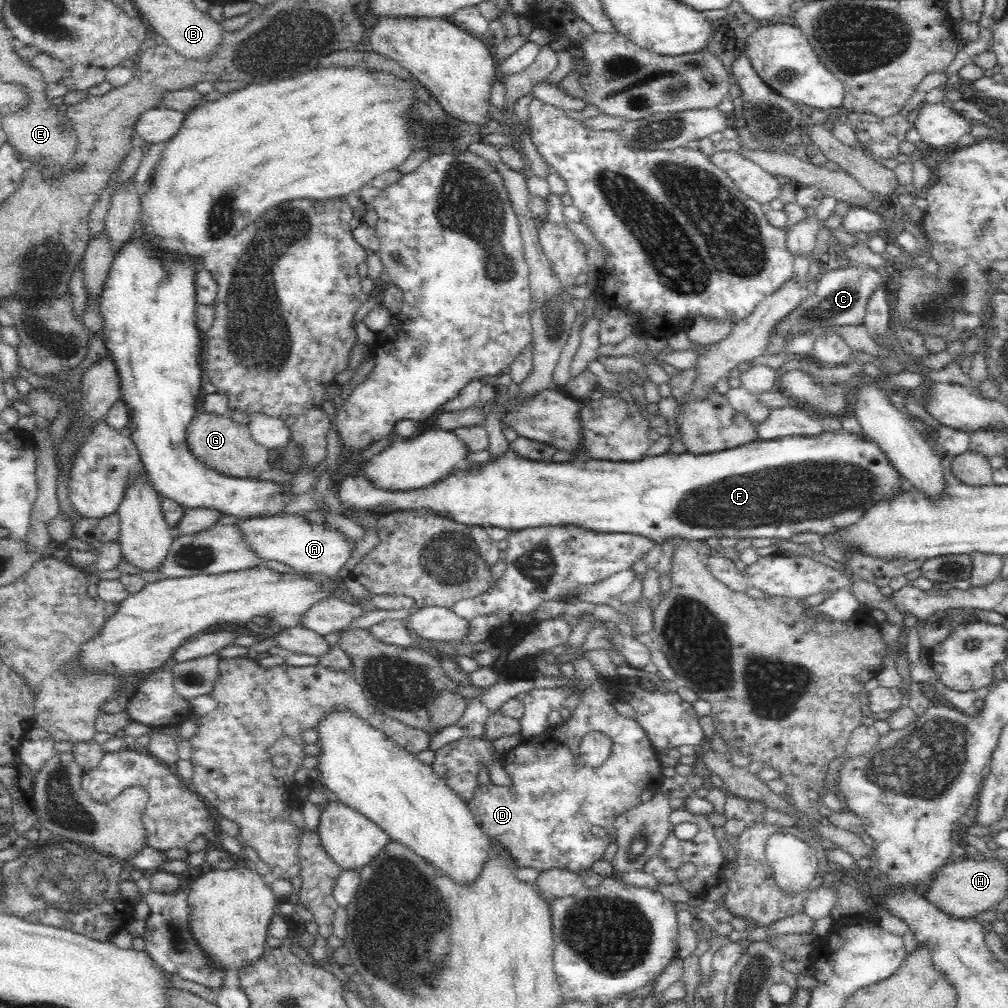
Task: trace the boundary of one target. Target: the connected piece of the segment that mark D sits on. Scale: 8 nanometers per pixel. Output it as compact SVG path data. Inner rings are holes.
M600 676L599 680L596 680L594 684L586 690L582 699L578 704L576 704L576 708L569 722L563 722L560 726L556 726L554 728L549 727L540 735L522 738L523 740L518 744L518 746L512 748L512 750L504 755L503 768L512 780L512 784L509 787L495 785L491 782L489 785L480 783L476 790L474 790L473 798L467 803L471 813L474 815L474 819L482 828L484 835L490 839L492 844L497 848L505 850L505 852L512 857L512 861L516 863L517 867L536 868L536 870L539 871L550 870L550 868L562 868L575 873L584 873L585 871L588 871L596 860L603 858L604 850L606 850L608 843L615 840L615 821L618 819L618 816L620 816L620 814L624 814L624 812L631 808L644 804L654 796L654 793L657 793L660 790L660 785L665 777L662 773L663 768L657 758L658 752L652 745L650 738L643 730L643 727L635 720L635 718L621 716L617 712L616 708L612 704L614 699L616 699L616 694L617 693L612 684L609 684L606 678ZM590 732L602 732L613 741L610 757L598 768L587 766L579 758L578 754L578 746L581 744L583 737ZM593 826L604 828L604 830L607 831L606 834L608 836L606 836L606 838L596 838L596 836L591 832Z

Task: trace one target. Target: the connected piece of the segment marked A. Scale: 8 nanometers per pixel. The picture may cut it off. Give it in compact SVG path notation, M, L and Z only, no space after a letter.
M283 513L280 515L270 515L265 517L248 517L235 524L241 534L245 536L245 542L263 561L276 560L282 564L288 564L296 573L321 574L327 578L337 578L338 571L350 558L355 549L356 542L346 540L339 530L325 525L320 525L309 521L304 515L297 513Z

